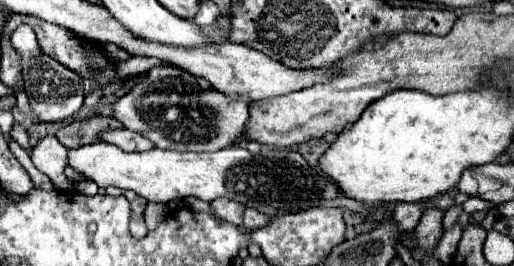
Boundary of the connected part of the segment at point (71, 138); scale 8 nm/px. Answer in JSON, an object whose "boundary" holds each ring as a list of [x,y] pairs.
{"boundary":[[[89,116],[59,128],[55,136],[65,148],[79,148],[79,146],[97,142],[99,140],[97,134],[109,128],[121,128],[121,124],[111,116]]]}

